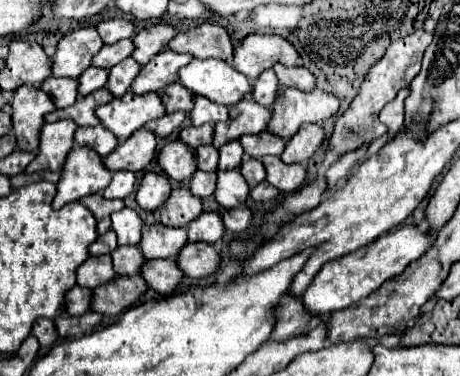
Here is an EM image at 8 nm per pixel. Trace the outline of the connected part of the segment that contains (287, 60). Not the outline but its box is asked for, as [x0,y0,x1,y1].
[233,35,297,81]

